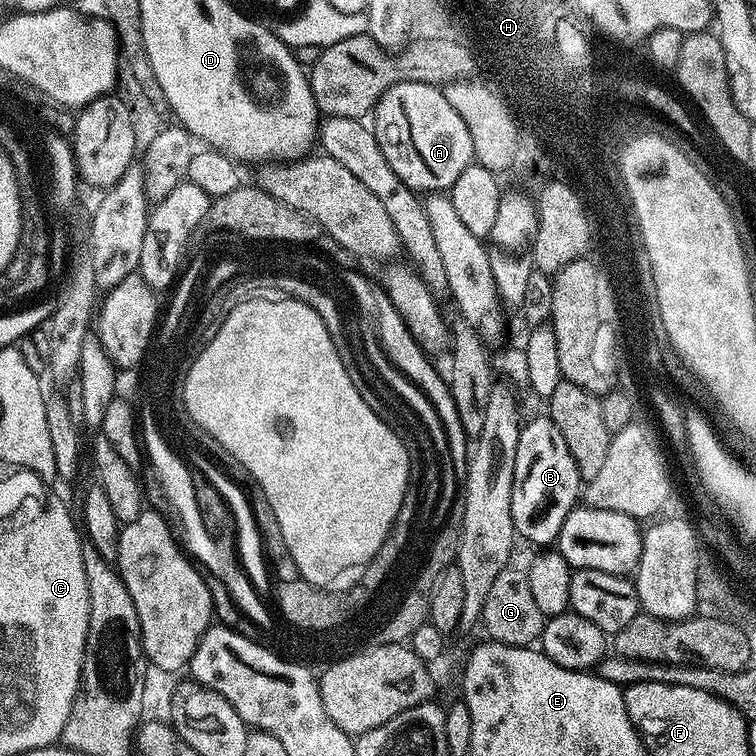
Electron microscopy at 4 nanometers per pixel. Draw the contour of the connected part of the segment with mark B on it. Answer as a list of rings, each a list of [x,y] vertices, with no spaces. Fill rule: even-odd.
[[[541,414],[521,425],[514,462],[514,489],[511,490],[511,518],[517,535],[546,548],[560,536],[562,522],[579,503],[584,481],[570,455],[566,440],[551,417]]]

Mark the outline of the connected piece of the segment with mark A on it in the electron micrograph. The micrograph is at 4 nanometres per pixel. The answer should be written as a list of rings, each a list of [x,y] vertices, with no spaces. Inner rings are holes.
[[[410,81],[389,86],[370,113],[370,127],[376,134],[376,141],[386,156],[386,162],[390,162],[390,170],[394,170],[394,174],[398,174],[398,178],[402,178],[402,182],[406,182],[406,186],[417,193],[440,194],[451,189],[458,174],[462,174],[462,170],[473,163],[470,130],[454,106],[446,102],[443,91],[437,86]]]

